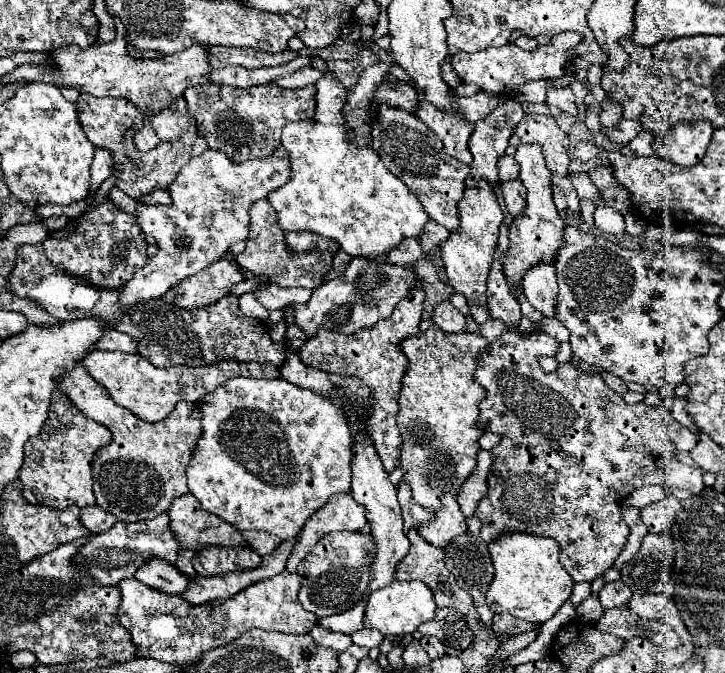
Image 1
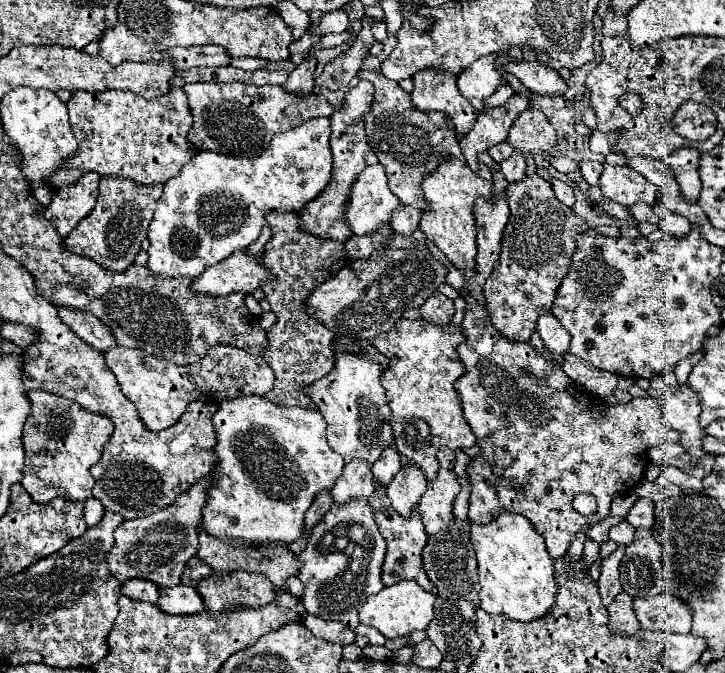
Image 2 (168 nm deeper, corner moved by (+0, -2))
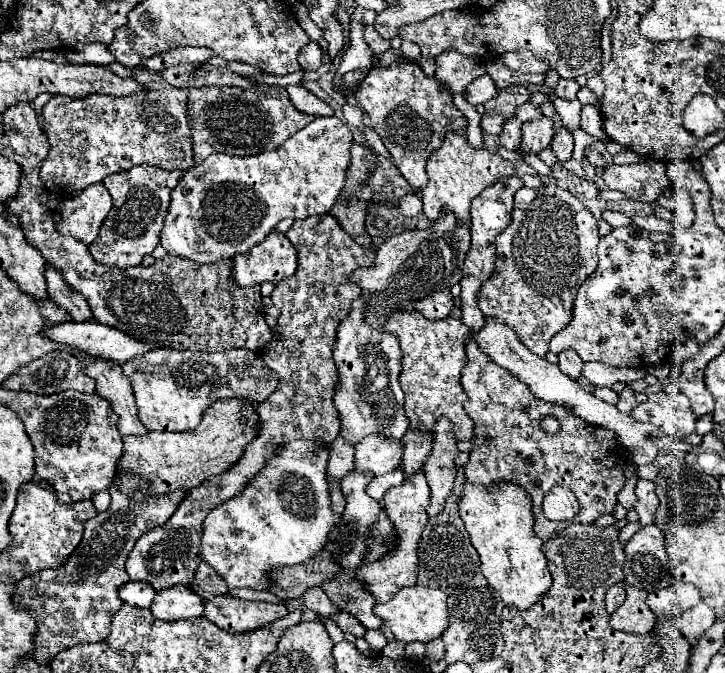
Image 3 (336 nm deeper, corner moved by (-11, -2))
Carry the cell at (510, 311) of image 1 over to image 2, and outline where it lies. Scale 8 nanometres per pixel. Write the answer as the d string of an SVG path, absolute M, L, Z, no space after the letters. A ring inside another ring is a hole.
M495 198L495 204L485 204L485 200L477 200L477 208L475 208L475 216L477 216L477 276L469 282L465 282L463 286L463 298L467 300L467 310L465 310L465 318L463 318L463 324L461 324L461 330L463 334L467 336L467 340L459 346L459 356L467 368L465 376L461 376L461 380L457 382L457 392L461 394L461 402L463 402L463 414L465 414L465 420L469 422L473 434L477 436L477 444L483 448L483 452L479 456L475 456L467 468L469 476L471 476L471 498L469 498L469 520L473 524L489 524L493 520L493 516L499 516L501 512L515 512L515 514L523 514L525 518L529 518L533 522L533 526L537 528L537 532L541 532L541 536L545 538L545 544L547 544L547 552L553 556L553 558L563 558L571 546L571 542L575 540L575 536L583 530L583 528L589 528L593 524L599 524L601 520L605 520L609 516L609 510L611 510L611 502L615 496L619 494L631 494L637 484L641 482L647 466L649 466L649 456L647 452L657 446L657 444L663 444L663 442L671 442L675 440L675 436L679 434L677 430L669 428L667 424L663 424L663 400L657 400L657 398L633 398L629 404L617 404L617 406L609 406L605 404L603 398L583 390L579 384L575 384L559 366L557 360L553 358L547 358L543 354L539 354L531 342L523 342L523 340L509 340L505 336L501 336L497 332L497 328L493 328L491 324L491 316L485 308L485 294L483 294L483 284L485 280L491 276L493 268L499 266L499 254L501 254L501 242L503 242L503 230L505 230L505 224L509 220L509 206L505 200L497 200ZM579 494L591 494L597 498L597 512L589 514L589 516L583 516L579 514L575 508L573 508L573 498L579 496Z

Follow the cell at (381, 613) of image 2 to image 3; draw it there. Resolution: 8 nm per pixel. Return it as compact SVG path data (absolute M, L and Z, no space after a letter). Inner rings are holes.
M410 586L400 588L388 602L376 604L374 614L384 620L384 626L392 630L396 640L408 644L408 642L432 642L434 638L440 638L444 630L448 628L448 608L446 608L446 594L442 590L432 590L426 586Z

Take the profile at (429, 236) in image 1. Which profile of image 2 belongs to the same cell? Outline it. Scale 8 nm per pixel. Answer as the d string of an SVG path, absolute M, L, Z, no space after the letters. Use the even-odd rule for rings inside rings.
M401 206L401 208L397 210L397 216L393 216L393 224L391 224L391 228L393 228L397 234L411 236L411 234L419 228L421 216L423 216L423 212L417 212L417 208Z

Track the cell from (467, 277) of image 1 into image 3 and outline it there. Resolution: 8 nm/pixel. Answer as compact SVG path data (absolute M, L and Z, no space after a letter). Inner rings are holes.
M446 132L442 146L432 152L426 164L428 184L424 192L420 192L420 198L424 202L424 214L430 220L436 220L444 210L452 210L458 222L468 222L472 198L478 196L486 186L494 184L498 178L512 176L514 170L514 164L510 160L504 160L500 154L492 154L486 148L472 148L464 134Z

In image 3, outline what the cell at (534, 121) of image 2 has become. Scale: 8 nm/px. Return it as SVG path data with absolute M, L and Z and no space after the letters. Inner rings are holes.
M526 102L522 104L520 108L516 108L516 118L526 122L526 120L534 120L536 116L542 116L542 110L538 106L534 106L532 102Z

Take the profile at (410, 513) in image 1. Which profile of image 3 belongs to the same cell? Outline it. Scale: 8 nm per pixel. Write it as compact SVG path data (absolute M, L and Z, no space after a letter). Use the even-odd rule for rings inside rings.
M408 426L408 432L402 436L402 444L402 470L406 472L406 476L410 476L412 472L422 468L424 456L428 456L428 452L432 450L432 436L430 432L420 432L420 428L414 430L412 426Z

